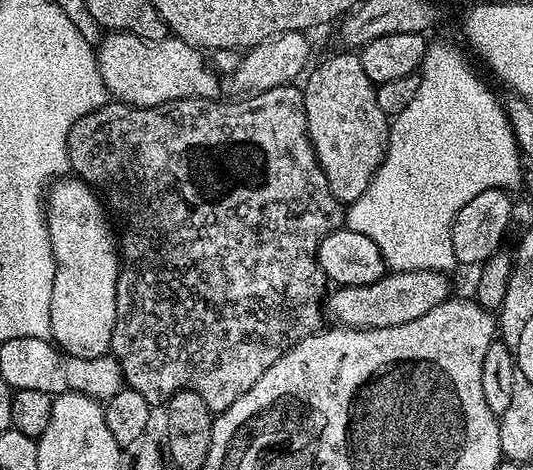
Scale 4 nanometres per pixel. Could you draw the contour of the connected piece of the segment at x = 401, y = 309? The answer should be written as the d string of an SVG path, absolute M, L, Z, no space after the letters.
M428 269L391 270L372 285L335 286L325 296L324 307L329 318L331 315L338 322L335 324L346 329L404 325L404 321L416 321L416 317L424 317L424 313L429 313L436 309L436 305L451 298L450 283L446 279L449 278L443 272Z

